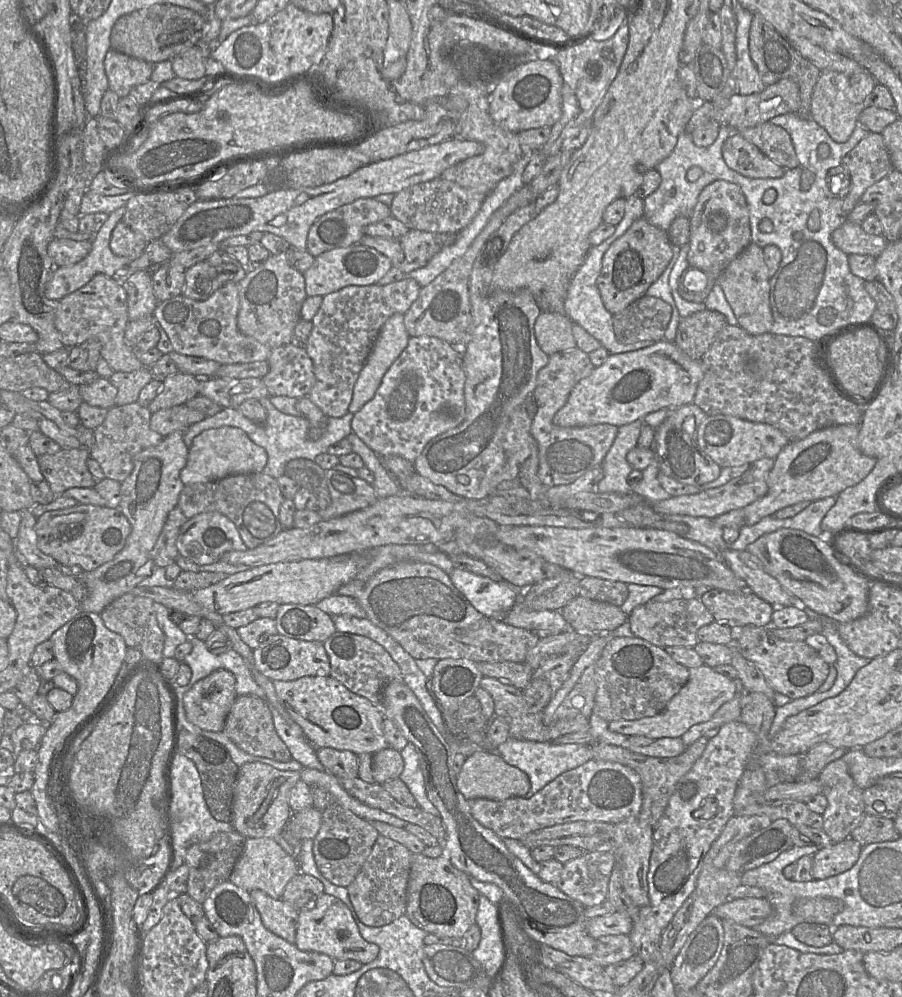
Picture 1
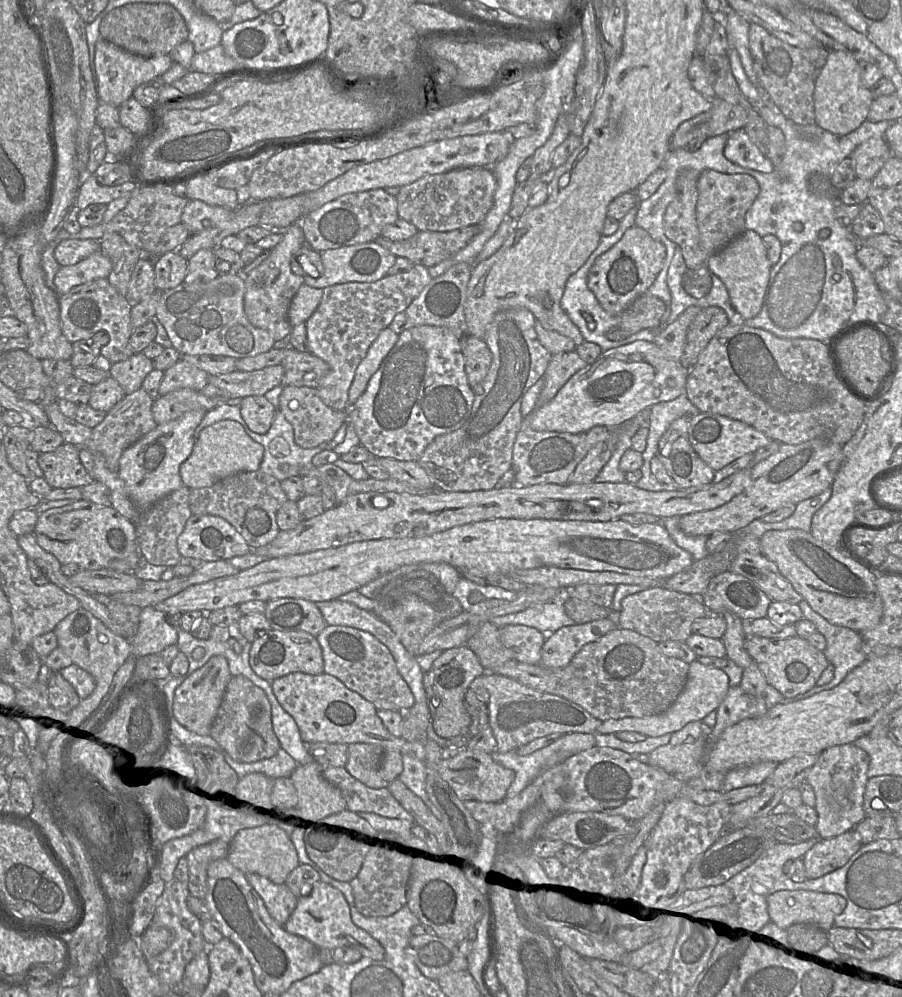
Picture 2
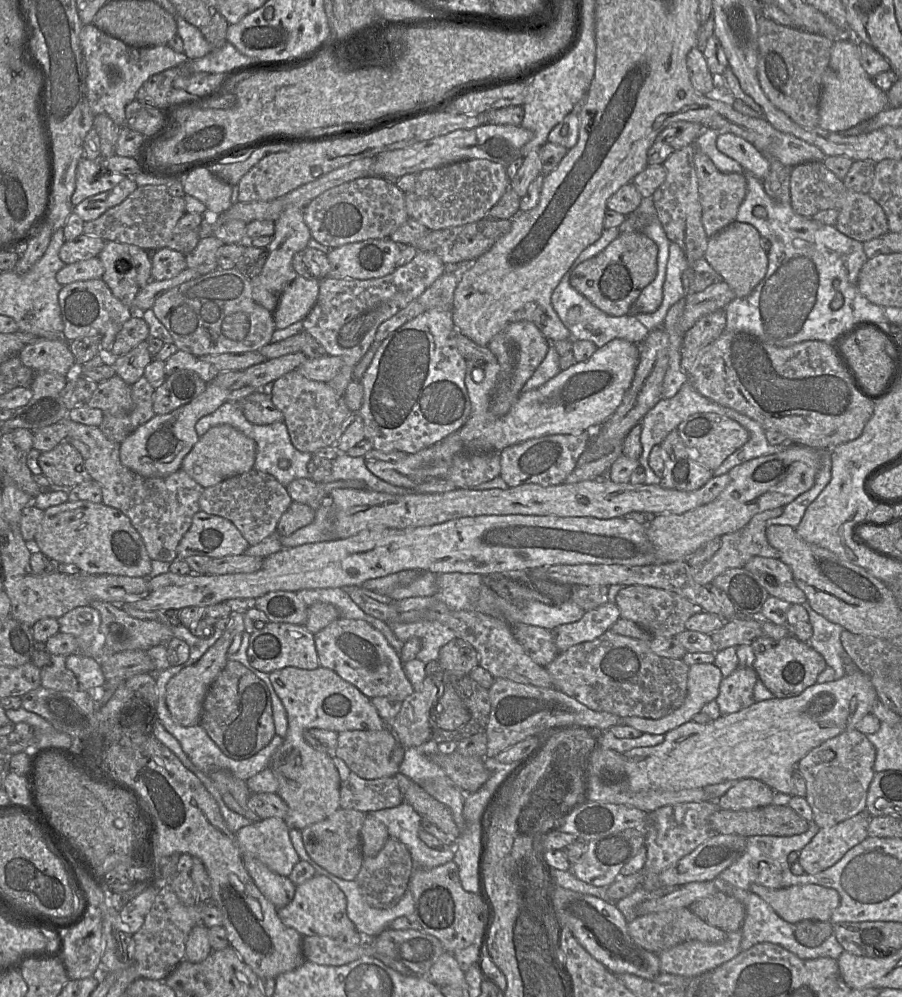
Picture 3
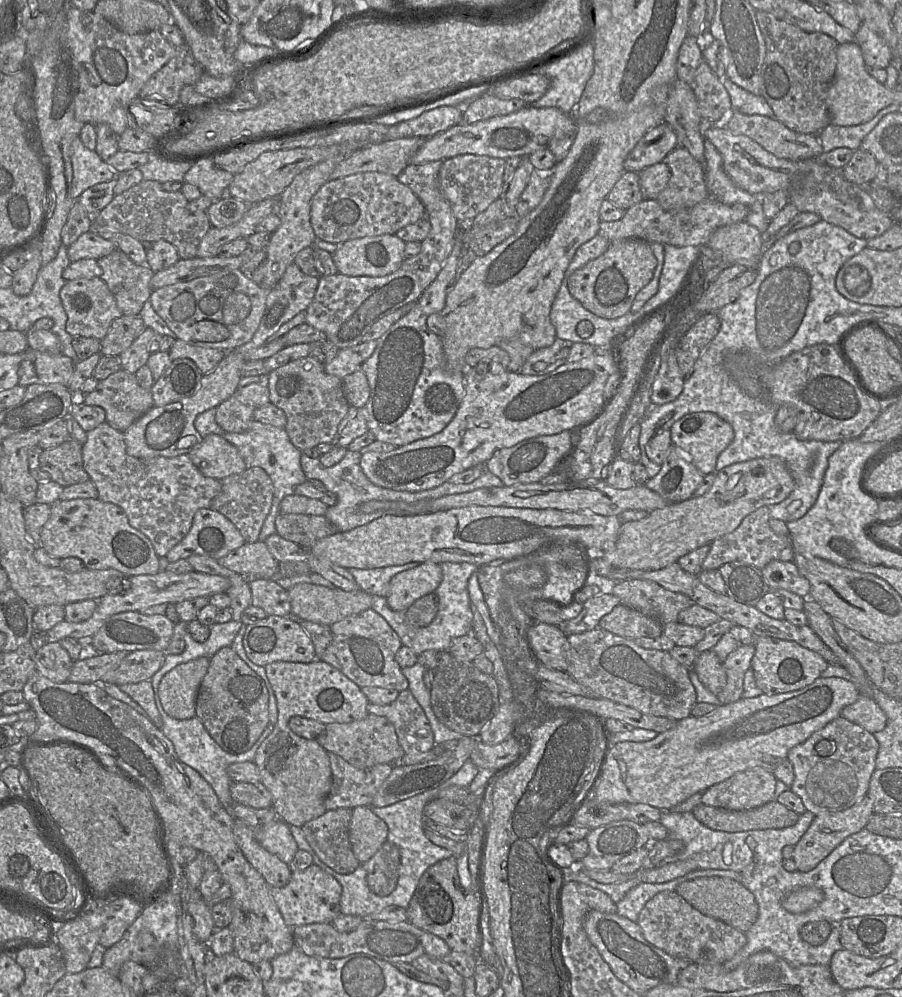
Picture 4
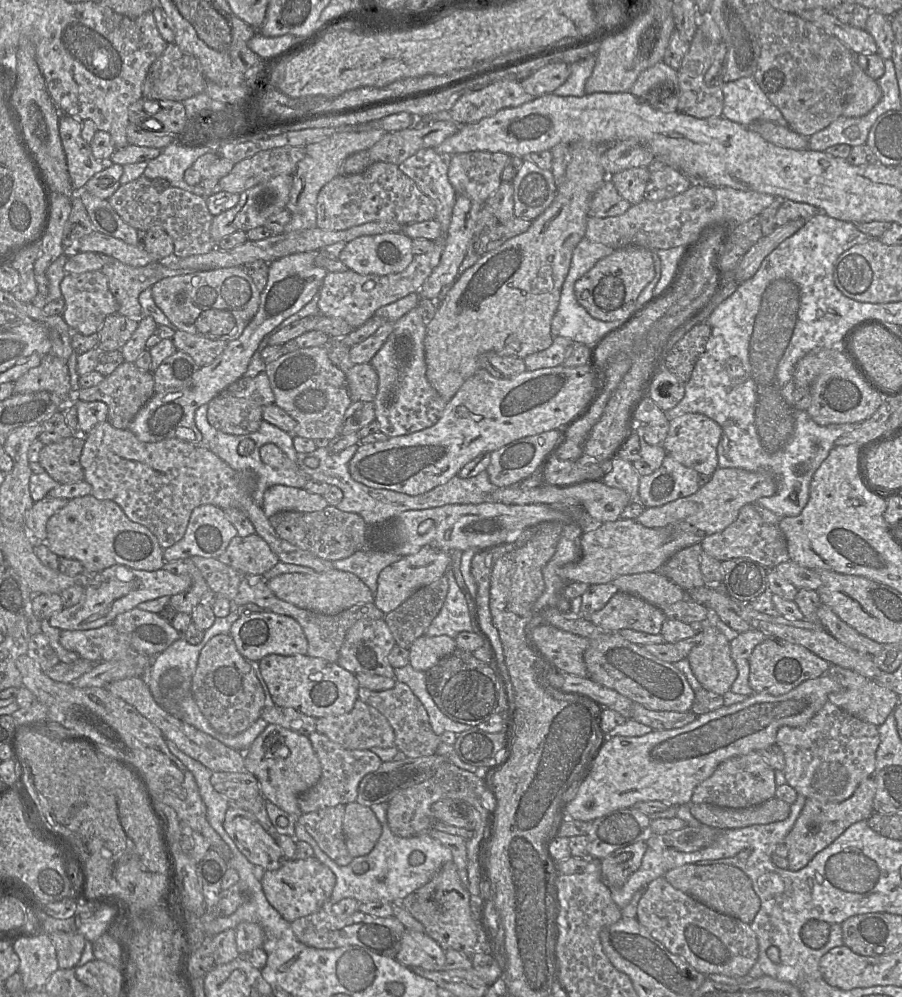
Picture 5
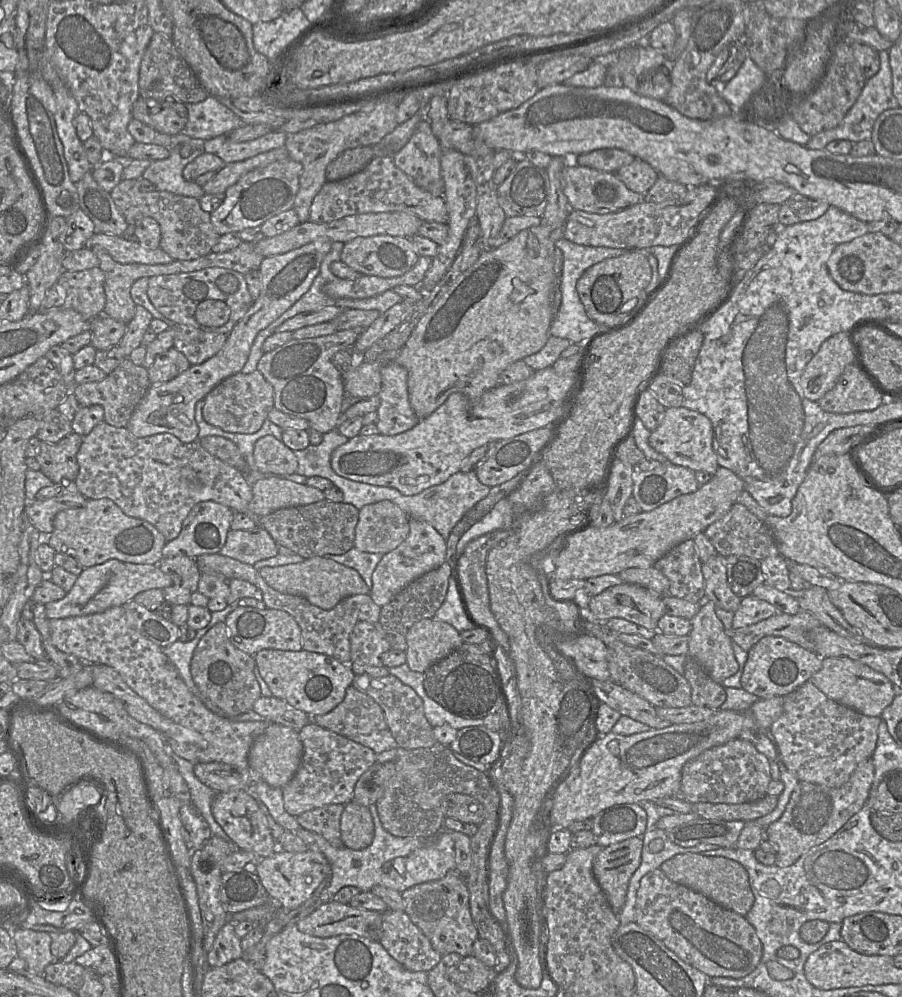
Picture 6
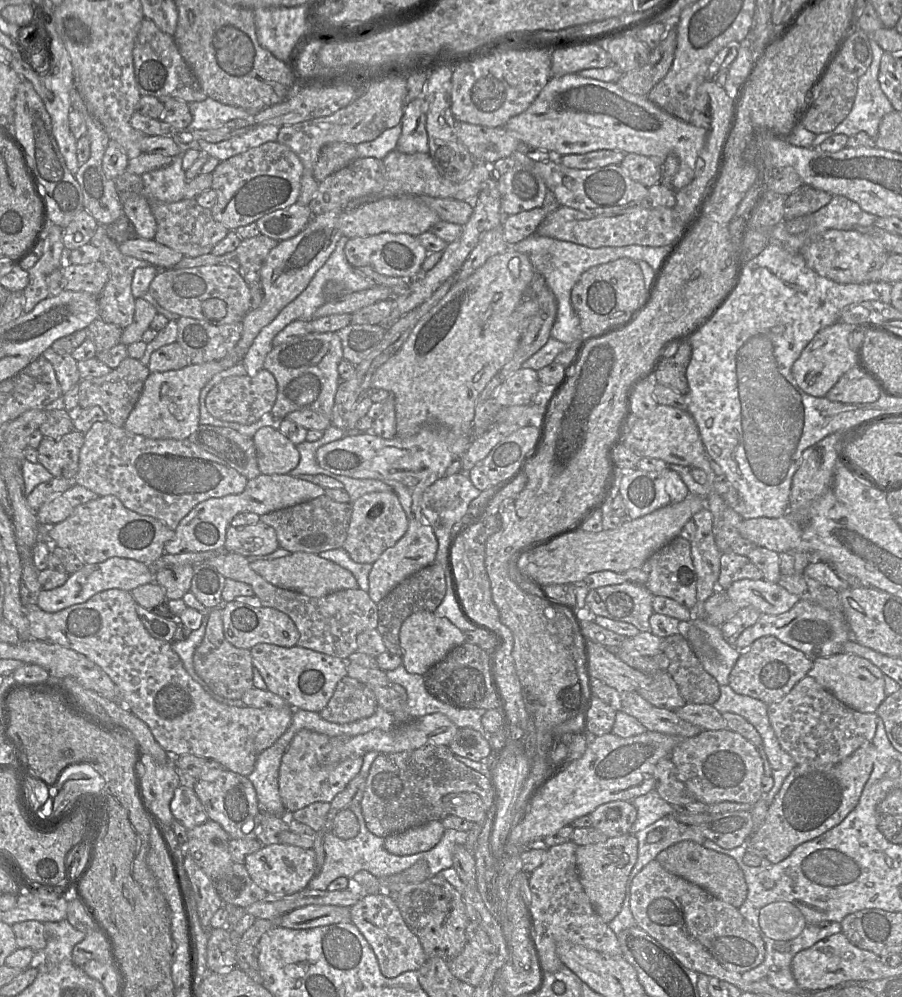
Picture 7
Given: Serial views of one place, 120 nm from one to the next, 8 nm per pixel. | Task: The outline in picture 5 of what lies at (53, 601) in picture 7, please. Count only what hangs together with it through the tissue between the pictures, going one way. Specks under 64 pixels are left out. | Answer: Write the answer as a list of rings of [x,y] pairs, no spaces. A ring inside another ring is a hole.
[[[114,565],[88,576],[83,598],[74,606],[54,613],[49,624],[60,630],[91,630],[112,623],[119,614],[136,608],[140,603],[162,596],[173,596],[186,591],[192,584],[189,575],[175,575],[165,569],[137,570],[125,565]]]

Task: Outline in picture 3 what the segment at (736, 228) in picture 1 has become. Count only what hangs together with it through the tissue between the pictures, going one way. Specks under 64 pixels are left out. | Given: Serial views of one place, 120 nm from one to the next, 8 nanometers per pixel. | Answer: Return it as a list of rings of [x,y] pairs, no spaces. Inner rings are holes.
[[[696,148],[694,164],[698,179],[699,200],[702,206],[702,223],[710,238],[736,221],[739,207],[747,193],[747,182],[742,174],[719,171],[708,156]]]

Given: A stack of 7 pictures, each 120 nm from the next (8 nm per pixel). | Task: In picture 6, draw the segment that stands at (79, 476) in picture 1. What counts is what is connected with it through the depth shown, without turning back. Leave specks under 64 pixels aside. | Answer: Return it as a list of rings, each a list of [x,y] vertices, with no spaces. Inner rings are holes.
[[[74,432],[57,443],[42,442],[36,456],[42,473],[53,483],[75,481],[79,473],[77,452],[83,437]]]

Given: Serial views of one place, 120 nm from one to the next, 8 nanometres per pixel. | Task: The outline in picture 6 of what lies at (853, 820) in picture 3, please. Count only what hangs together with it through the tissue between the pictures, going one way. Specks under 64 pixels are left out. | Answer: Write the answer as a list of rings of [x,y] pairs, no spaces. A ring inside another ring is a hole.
[[[868,759],[861,762],[848,781],[837,788],[799,781],[780,818],[765,829],[765,839],[775,848],[775,864],[779,867],[792,865],[811,847],[835,834],[867,803],[873,777],[874,765],[872,759]]]

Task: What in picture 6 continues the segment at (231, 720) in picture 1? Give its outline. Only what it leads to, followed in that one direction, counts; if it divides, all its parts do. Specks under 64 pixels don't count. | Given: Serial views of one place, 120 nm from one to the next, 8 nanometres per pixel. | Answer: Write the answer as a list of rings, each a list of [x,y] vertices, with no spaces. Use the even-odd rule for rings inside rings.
[[[219,622],[207,631],[195,648],[191,675],[200,692],[223,710],[224,717],[232,719],[253,710],[255,701],[262,696],[254,666],[254,656],[237,649],[229,639],[226,623]]]

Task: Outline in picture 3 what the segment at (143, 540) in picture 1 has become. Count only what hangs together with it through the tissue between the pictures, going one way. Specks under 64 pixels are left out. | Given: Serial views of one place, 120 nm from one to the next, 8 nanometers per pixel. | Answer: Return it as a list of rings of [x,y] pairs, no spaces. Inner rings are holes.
[[[208,383],[205,391],[190,403],[168,414],[155,415],[121,443],[121,463],[143,477],[166,477],[178,471],[184,457],[200,439],[196,433],[196,423],[229,401],[231,392],[215,383]]]

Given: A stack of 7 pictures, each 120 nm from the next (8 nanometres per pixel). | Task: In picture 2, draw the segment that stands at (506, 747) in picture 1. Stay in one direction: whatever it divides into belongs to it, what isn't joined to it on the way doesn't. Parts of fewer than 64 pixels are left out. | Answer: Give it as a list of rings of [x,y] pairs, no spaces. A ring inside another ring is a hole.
[[[569,733],[534,753],[521,756],[516,750],[491,753],[492,758],[516,772],[516,779],[507,791],[507,797],[513,797],[523,791],[542,772],[548,770],[568,758],[596,746],[594,734]]]

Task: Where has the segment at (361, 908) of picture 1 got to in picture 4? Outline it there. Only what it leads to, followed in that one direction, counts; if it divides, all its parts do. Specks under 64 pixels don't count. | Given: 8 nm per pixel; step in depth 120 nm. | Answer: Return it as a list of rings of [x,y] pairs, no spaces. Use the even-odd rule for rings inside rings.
[[[386,841],[368,861],[361,863],[369,889],[381,897],[391,894],[397,886],[400,863],[398,847]]]

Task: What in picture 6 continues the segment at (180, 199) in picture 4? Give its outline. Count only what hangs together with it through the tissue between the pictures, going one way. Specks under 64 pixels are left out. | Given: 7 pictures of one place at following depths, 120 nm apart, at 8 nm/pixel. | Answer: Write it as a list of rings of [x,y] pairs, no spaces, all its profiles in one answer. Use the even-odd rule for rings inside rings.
[[[136,179],[121,181],[110,195],[128,224],[135,225],[144,217],[152,217],[160,225],[160,248],[174,260],[194,260],[209,254],[220,235],[210,220],[210,213],[201,209],[194,197],[177,195],[168,191],[143,192]]]

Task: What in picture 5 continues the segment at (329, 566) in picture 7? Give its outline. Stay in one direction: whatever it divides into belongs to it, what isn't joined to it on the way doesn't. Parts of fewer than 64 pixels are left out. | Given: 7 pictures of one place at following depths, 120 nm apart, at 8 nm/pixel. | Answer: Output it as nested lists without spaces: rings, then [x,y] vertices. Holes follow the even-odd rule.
[[[336,568],[323,573],[285,573],[266,582],[277,598],[325,615],[335,615],[356,604],[374,601],[374,594],[355,574]]]

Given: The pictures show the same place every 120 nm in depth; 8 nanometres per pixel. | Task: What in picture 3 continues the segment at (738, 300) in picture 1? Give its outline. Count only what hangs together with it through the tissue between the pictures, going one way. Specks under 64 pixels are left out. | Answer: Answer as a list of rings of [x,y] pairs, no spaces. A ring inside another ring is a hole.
[[[734,221],[708,239],[704,258],[731,287],[738,298],[747,297],[764,278],[768,267],[767,252],[761,247],[761,235],[748,223]]]

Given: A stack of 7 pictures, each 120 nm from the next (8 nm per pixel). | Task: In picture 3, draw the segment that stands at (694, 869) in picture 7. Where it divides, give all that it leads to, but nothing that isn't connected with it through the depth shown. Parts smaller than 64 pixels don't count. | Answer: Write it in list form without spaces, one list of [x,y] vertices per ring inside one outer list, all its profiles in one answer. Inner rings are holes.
[[[722,891],[693,902],[689,908],[706,923],[727,933],[741,930],[746,915],[744,905]]]

